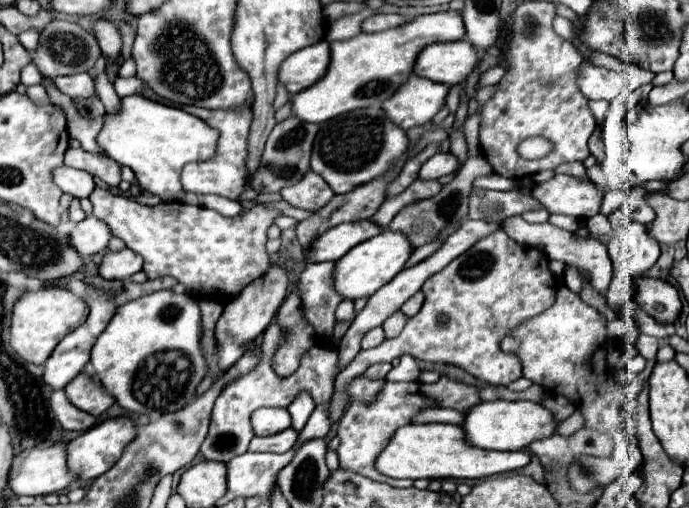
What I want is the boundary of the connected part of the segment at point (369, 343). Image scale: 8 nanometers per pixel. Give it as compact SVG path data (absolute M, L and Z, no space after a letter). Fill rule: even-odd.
M374 328L374 330L366 332L366 336L362 338L362 350L366 350L366 348L374 348L374 346L382 344L384 340L386 340L384 330L382 330L382 328Z

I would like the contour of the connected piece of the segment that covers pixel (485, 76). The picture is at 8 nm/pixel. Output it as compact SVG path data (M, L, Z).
M495 66L485 71L479 78L477 91L487 85L497 84L505 75L506 69L502 66Z

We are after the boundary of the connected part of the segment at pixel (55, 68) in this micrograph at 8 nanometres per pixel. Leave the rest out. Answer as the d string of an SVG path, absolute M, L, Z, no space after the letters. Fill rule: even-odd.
M56 18L50 26L46 26L46 30L40 32L38 48L32 52L32 64L36 64L42 76L56 78L56 76L66 76L66 74L88 72L100 54L102 52L100 52L98 40L90 32L80 28L76 22Z

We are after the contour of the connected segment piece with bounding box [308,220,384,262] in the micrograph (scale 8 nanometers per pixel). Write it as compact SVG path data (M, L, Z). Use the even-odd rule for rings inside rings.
M358 220L350 224L340 224L334 230L328 230L318 238L318 242L312 244L314 250L310 250L312 262L326 262L326 260L340 260L350 248L360 244L362 240L368 240L372 236L378 236L384 228L374 226L370 220Z

